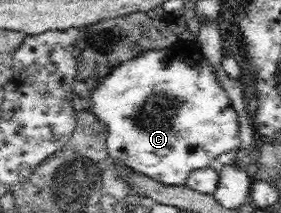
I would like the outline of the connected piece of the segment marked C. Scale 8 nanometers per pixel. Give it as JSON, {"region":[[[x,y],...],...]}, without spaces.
{"region":[[[180,41],[177,45],[170,48],[149,50],[139,54],[139,56],[135,56],[135,58],[121,62],[121,64],[115,66],[107,76],[99,78],[99,84],[91,90],[89,103],[89,110],[95,113],[95,116],[97,116],[107,128],[106,145],[110,158],[119,161],[129,169],[145,174],[147,177],[153,178],[165,185],[184,185],[187,183],[189,174],[192,174],[193,170],[216,165],[215,159],[217,156],[225,154],[225,152],[231,152],[231,150],[237,150],[241,144],[237,111],[233,108],[231,99],[228,97],[226,90],[221,86],[214,68],[211,68],[210,62],[204,57],[197,41]]]}

